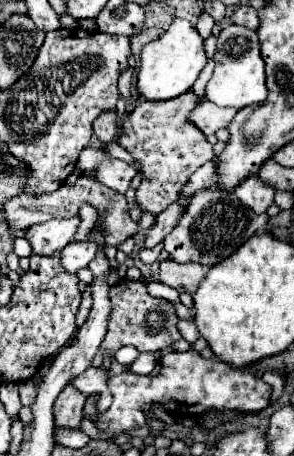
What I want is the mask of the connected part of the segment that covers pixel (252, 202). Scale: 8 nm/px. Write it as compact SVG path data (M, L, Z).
M250 176L250 180L244 180L234 194L242 204L246 204L254 214L264 214L268 206L274 204L274 192L270 186L262 184L258 176Z

